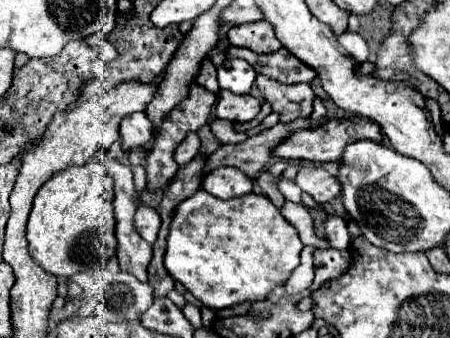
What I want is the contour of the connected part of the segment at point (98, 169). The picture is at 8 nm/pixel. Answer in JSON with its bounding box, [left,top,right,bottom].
[27,160,115,278]

